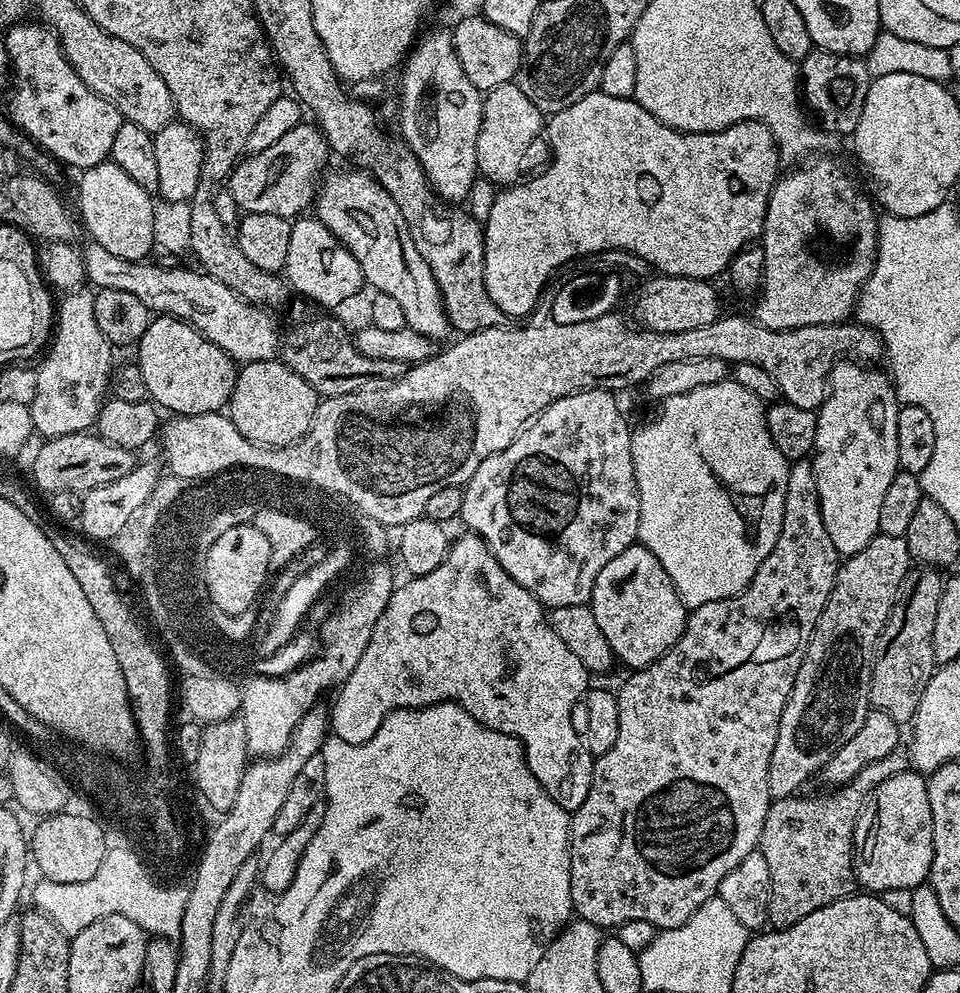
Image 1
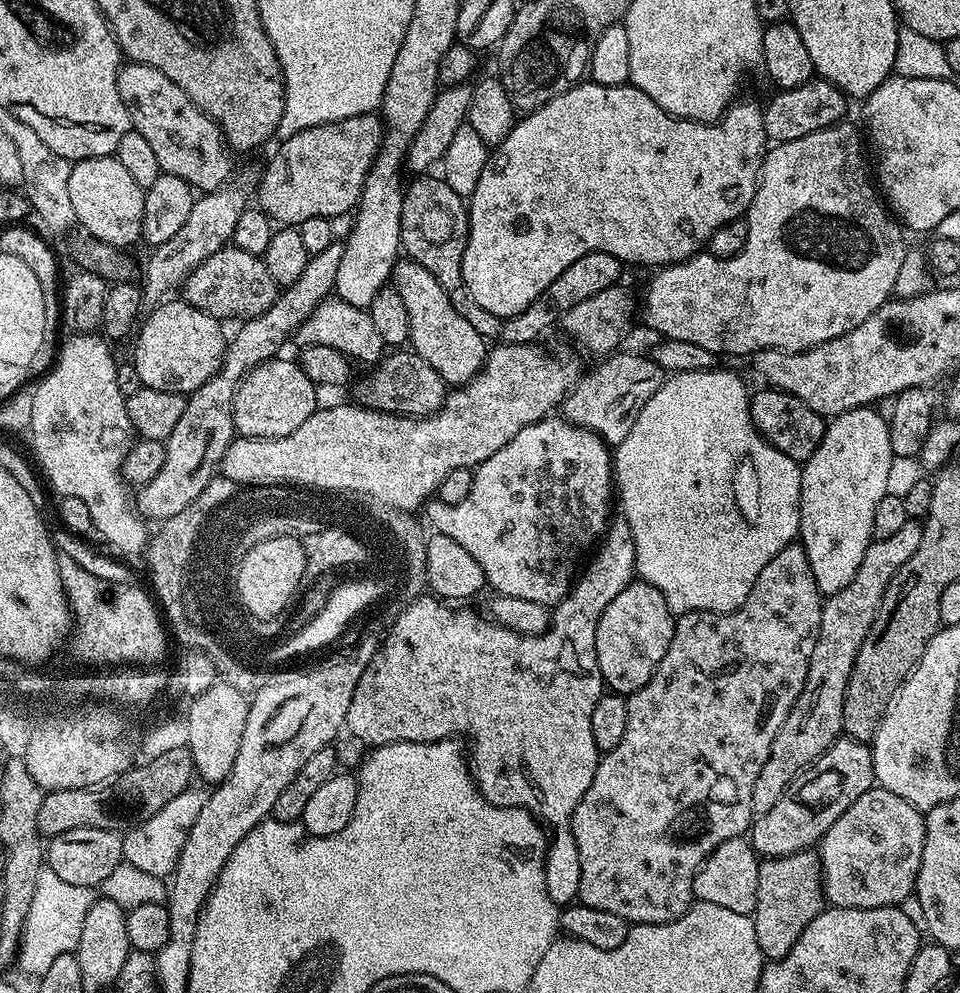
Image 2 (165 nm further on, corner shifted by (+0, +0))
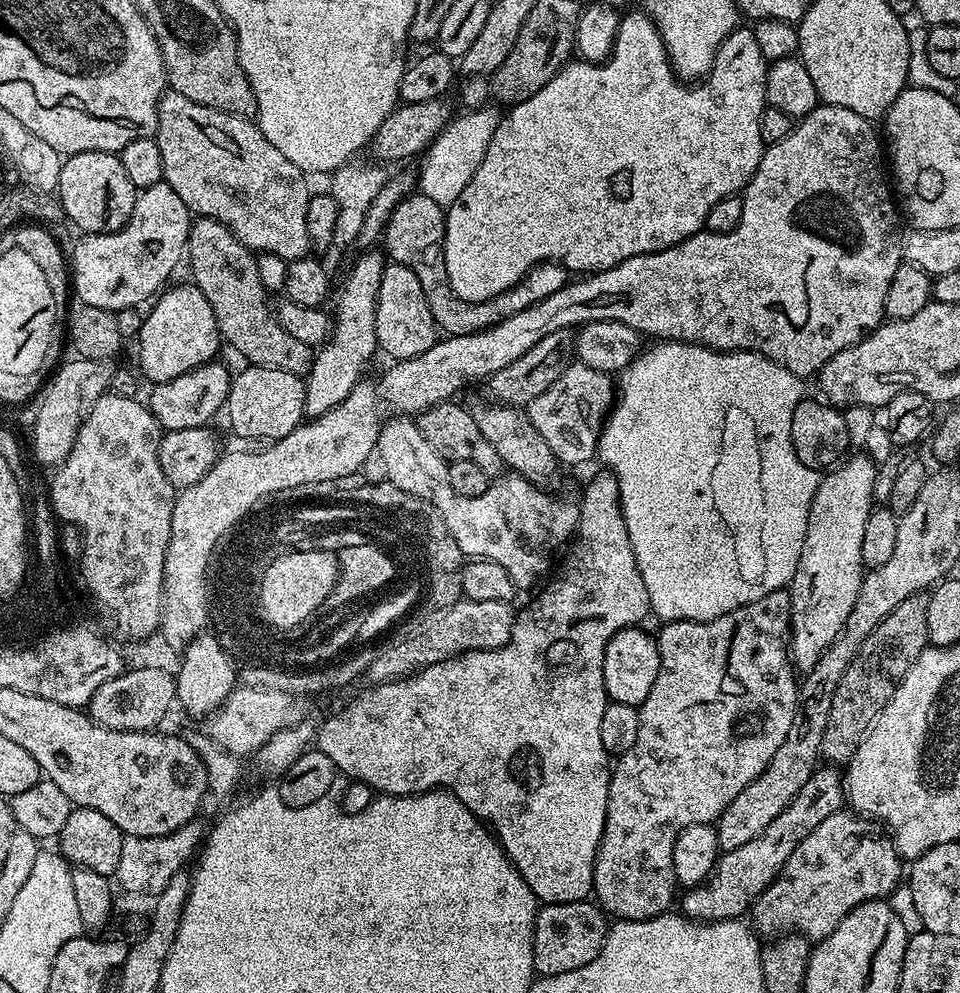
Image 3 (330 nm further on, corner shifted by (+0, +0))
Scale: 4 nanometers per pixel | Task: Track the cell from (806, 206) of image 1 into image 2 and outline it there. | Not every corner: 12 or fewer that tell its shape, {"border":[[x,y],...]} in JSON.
{"border":[[861,129],[765,151],[737,256],[657,267],[646,327],[810,350],[893,299]]}

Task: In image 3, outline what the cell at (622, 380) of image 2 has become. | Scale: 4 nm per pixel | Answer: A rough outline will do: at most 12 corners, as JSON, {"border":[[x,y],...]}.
{"border":[[572,362],[526,405],[557,461],[597,455],[613,377]]}

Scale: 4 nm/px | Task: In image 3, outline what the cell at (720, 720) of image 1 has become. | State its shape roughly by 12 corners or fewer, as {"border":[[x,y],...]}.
{"border":[[792,598],[670,620],[592,892],[650,920],[674,842],[798,715]]}

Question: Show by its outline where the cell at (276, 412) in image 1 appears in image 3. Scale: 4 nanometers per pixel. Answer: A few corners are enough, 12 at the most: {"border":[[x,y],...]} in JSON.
{"border":[[244,366],[228,391],[228,424],[256,442],[305,419],[305,381]]}

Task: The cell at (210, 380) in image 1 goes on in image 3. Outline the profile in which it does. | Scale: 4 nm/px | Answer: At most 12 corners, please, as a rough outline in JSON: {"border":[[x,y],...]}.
{"border":[[191,282],[161,291],[138,337],[143,379],[213,363],[214,310]]}

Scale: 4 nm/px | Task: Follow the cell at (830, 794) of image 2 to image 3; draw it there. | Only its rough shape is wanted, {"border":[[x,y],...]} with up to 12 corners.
{"border":[[820,766],[790,806],[683,893],[690,920],[735,920],[798,842],[846,804]]}

